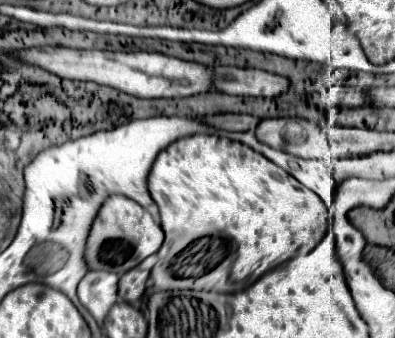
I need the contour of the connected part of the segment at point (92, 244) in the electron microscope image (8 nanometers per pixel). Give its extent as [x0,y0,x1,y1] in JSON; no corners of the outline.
[86,196,164,274]

